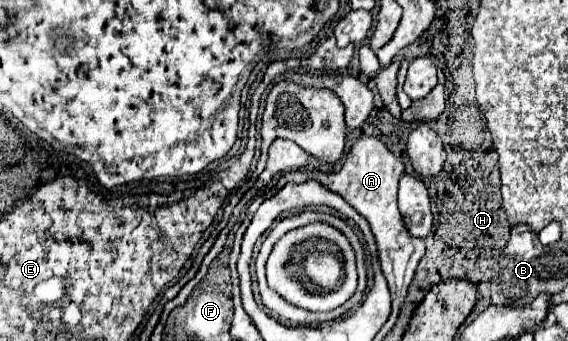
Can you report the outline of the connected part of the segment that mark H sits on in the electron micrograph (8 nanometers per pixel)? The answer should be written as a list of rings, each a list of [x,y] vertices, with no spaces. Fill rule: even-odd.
[[[475,123],[477,135],[475,141],[471,137],[465,143],[449,143],[447,141],[447,161],[441,173],[433,175],[433,179],[423,179],[431,197],[433,211],[433,227],[425,237],[427,251],[421,259],[421,265],[415,271],[415,279],[409,287],[409,295],[403,303],[401,315],[413,315],[415,307],[423,301],[427,291],[439,283],[441,279],[461,277],[473,279],[477,285],[479,297],[471,311],[471,315],[479,315],[489,303],[491,295],[491,271],[493,263],[499,259],[505,243],[509,241],[509,221],[501,207],[501,181],[497,167],[497,153],[493,151],[493,141],[485,123]]]

